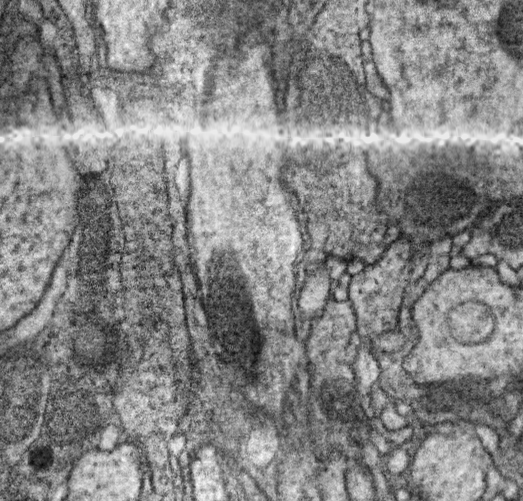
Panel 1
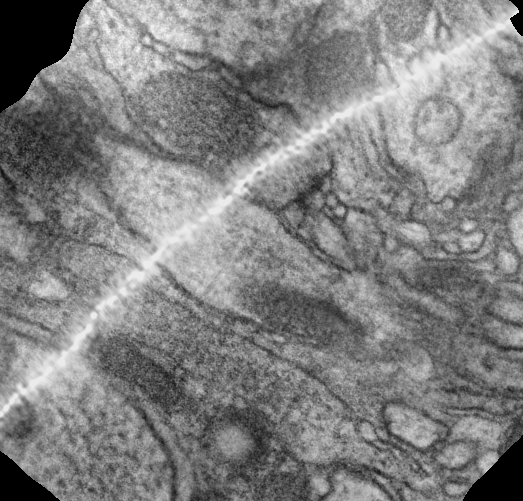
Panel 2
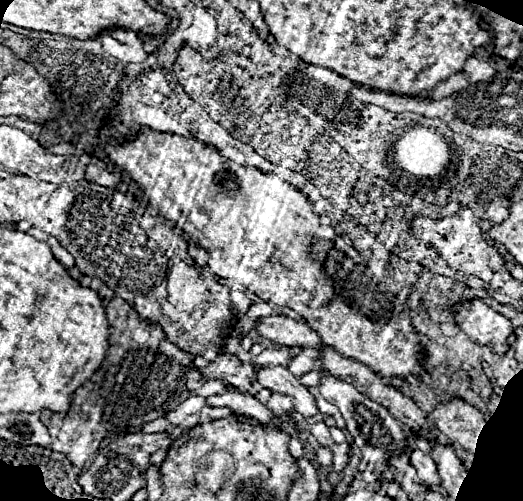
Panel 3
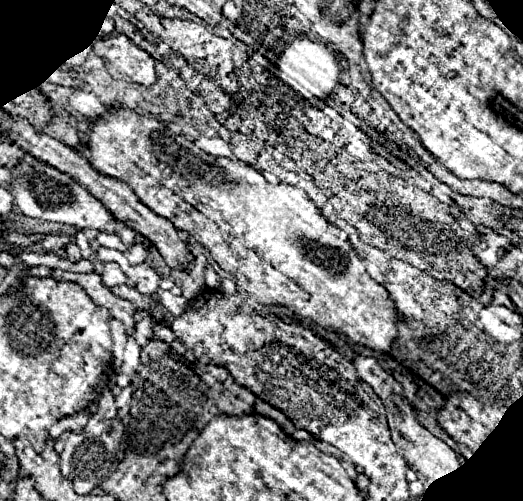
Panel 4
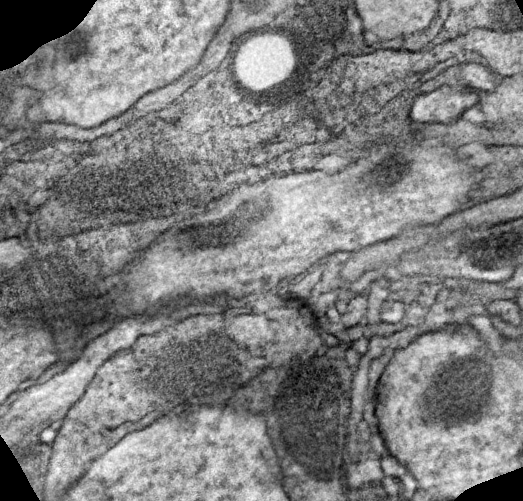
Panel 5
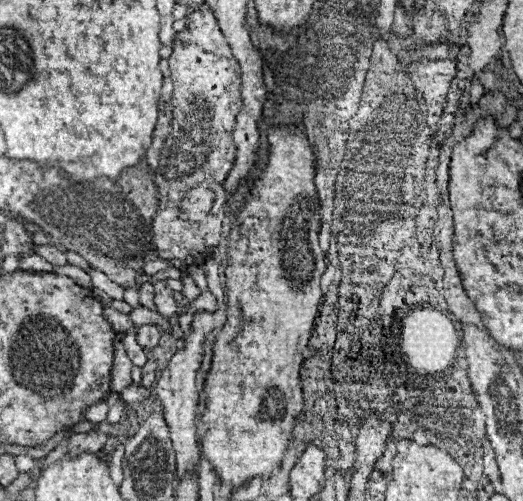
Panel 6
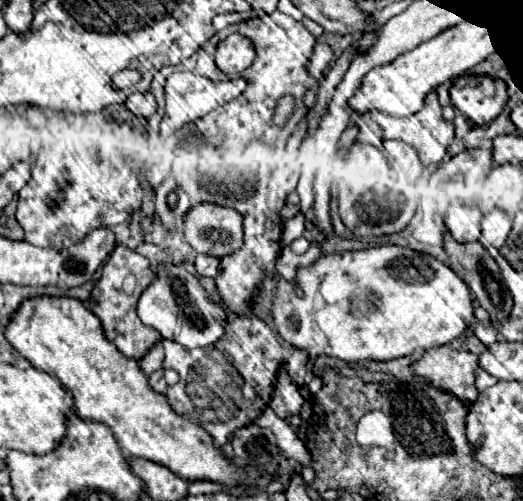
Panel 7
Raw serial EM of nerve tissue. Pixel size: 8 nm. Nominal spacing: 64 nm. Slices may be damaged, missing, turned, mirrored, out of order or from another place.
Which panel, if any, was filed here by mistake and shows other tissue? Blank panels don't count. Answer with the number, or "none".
7

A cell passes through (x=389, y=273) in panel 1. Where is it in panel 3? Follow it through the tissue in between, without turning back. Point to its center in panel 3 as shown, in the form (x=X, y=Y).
(x=229, y=368)

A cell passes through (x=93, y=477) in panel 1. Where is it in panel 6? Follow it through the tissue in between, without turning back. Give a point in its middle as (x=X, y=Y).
(x=426, y=482)

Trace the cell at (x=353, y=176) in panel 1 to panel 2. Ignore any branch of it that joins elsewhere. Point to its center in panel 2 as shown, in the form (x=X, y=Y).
(x=197, y=115)

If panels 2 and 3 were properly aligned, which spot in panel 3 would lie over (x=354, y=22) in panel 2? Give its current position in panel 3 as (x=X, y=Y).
(x=96, y=423)

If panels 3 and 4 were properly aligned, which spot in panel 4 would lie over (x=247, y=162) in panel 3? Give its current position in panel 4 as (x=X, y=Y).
(x=349, y=239)

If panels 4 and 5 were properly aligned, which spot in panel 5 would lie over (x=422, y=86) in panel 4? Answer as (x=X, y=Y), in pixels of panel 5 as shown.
(x=152, y=48)

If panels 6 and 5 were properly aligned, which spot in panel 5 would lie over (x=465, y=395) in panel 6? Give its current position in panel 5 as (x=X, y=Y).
(x=295, y=3)

